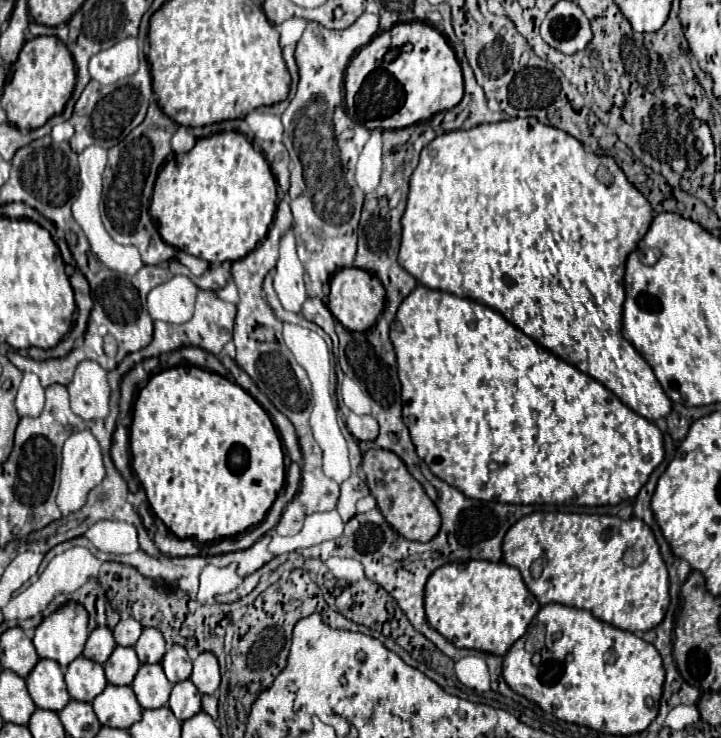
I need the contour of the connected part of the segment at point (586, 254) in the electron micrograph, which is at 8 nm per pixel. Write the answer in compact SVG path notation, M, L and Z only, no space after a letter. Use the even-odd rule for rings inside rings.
M512 118L502 120L496 124L480 124L470 130L452 130L442 136L436 136L420 154L420 162L410 178L410 194L408 204L402 214L402 244L398 262L404 266L422 286L444 290L462 298L470 298L474 302L486 304L494 310L498 310L508 322L512 322L516 328L520 328L524 334L528 334L536 344L548 348L558 358L566 360L568 364L576 366L584 374L598 380L602 386L612 390L628 408L632 408L636 414L658 420L668 416L672 410L670 398L664 394L660 382L656 380L652 368L644 358L634 350L630 342L622 338L622 304L624 304L624 264L628 254L636 248L640 238L648 232L652 224L652 208L648 200L628 182L620 166L610 156L596 156L592 152L586 152L582 142L578 142L574 136L570 136L564 130L558 130L554 126L546 126L538 122L536 118ZM604 164L604 184L596 176L598 168Z

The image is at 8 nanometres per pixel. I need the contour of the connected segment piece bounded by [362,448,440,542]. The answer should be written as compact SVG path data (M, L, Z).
M370 448L362 458L362 472L366 474L366 484L378 502L378 510L384 514L388 524L404 538L416 542L432 540L440 530L440 514L434 502L426 496L420 482L406 470L406 464L390 450Z

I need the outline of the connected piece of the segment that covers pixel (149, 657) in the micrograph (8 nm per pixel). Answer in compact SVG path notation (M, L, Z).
M144 628L134 646L142 664L156 664L164 656L164 636L158 628Z

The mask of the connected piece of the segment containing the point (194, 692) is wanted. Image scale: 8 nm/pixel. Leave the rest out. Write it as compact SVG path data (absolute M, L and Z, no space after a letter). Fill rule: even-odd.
M192 680L176 682L172 688L172 694L170 694L170 708L178 720L188 720L188 718L192 718L192 714L198 714L202 710L200 698L202 698L202 694L192 684Z

